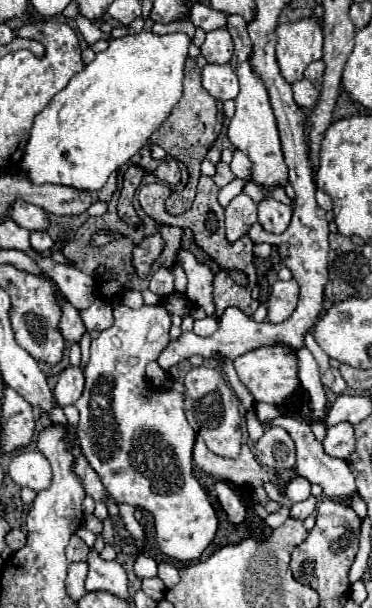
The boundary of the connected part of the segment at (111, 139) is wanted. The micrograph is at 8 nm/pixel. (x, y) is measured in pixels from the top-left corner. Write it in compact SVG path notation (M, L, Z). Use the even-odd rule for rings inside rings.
M140 31L140 33L134 33L134 35L124 35L124 37L118 37L118 39L112 39L108 43L108 49L102 51L102 53L96 53L94 61L88 63L78 75L74 75L68 83L68 87L64 91L60 91L50 103L48 107L34 119L34 127L32 127L32 133L30 133L30 141L24 149L24 157L20 161L20 169L24 169L30 177L32 183L40 185L40 183L58 183L58 185L68 185L68 187L76 187L76 189L84 189L84 191L96 191L96 189L102 189L104 183L108 181L110 173L118 171L120 167L124 167L128 163L128 159L140 151L144 145L148 145L148 139L150 135L160 127L160 123L170 115L170 111L174 109L174 105L180 101L182 97L182 79L184 79L184 63L188 59L188 47L190 47L192 39L186 35L186 33L172 33L172 35L156 35L152 31Z

